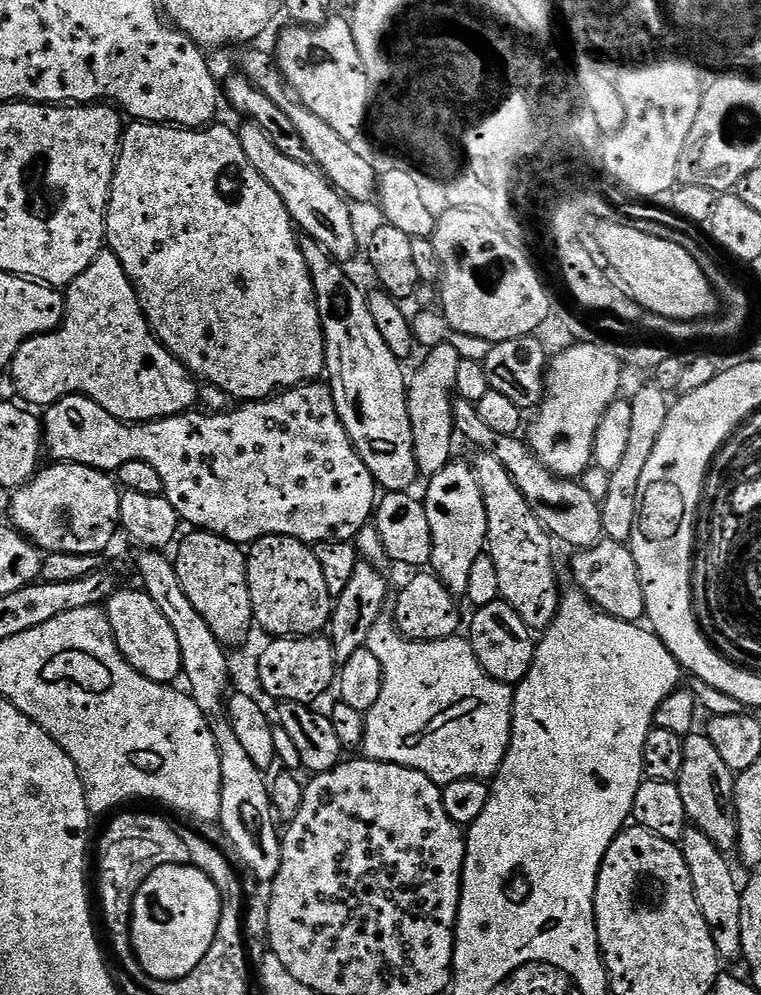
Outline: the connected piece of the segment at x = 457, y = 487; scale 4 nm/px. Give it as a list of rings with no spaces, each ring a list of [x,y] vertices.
[[[471,463],[447,464],[427,481],[428,493],[422,496],[426,518],[432,535],[431,571],[457,598],[467,597],[470,570],[480,556],[485,555],[488,543],[486,506],[482,502],[482,486],[478,486],[475,467]]]

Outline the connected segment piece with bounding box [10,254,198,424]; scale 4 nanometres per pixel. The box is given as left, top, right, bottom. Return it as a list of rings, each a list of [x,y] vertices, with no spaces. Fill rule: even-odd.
[[[111,254],[96,256],[92,265],[68,285],[64,296],[63,324],[55,332],[34,336],[25,342],[14,354],[11,376],[12,384],[21,396],[19,399],[25,405],[51,406],[64,396],[89,396],[102,406],[102,410],[130,424],[147,424],[171,416],[183,416],[198,404],[198,384],[193,373],[156,339],[140,308],[134,286],[126,270],[122,270],[122,262]]]

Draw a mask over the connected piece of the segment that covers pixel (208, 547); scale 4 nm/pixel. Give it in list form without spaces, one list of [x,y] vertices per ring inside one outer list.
[[[192,530],[189,533],[184,541],[179,541],[180,553],[174,556],[178,582],[182,582],[182,590],[186,590],[186,598],[190,598],[194,610],[202,614],[202,622],[214,630],[214,638],[225,649],[235,650],[246,642],[254,625],[245,549],[213,532]]]

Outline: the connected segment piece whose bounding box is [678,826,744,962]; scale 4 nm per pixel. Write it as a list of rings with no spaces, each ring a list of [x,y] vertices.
[[[690,826],[684,831],[684,836],[678,841],[678,847],[686,866],[690,870],[690,882],[694,882],[694,898],[698,898],[698,910],[702,910],[702,918],[706,918],[706,926],[710,926],[710,938],[714,938],[716,952],[720,955],[721,961],[739,961],[743,957],[742,950],[742,891],[741,881],[736,881],[736,876],[732,873],[732,868],[728,865],[729,857],[706,838],[695,826]]]

